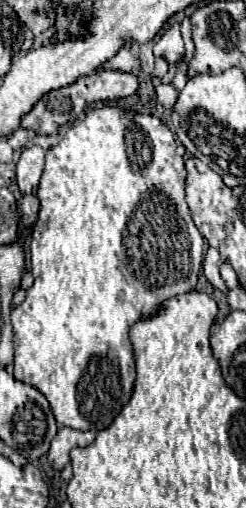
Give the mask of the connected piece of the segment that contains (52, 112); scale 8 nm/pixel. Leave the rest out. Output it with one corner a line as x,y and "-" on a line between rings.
95,71
91,75
79,77
75,83
65,85
61,89
55,89
51,93
45,93
29,113
25,113
25,117
21,117
21,127
25,129
33,129
39,135
51,135
55,133
61,125
65,125
67,121
71,121
71,117
75,119
77,115
81,115
89,105
99,103
99,101
109,101
109,99
123,99
129,95
135,95
137,91
137,77
129,75
129,73
121,73
121,71

